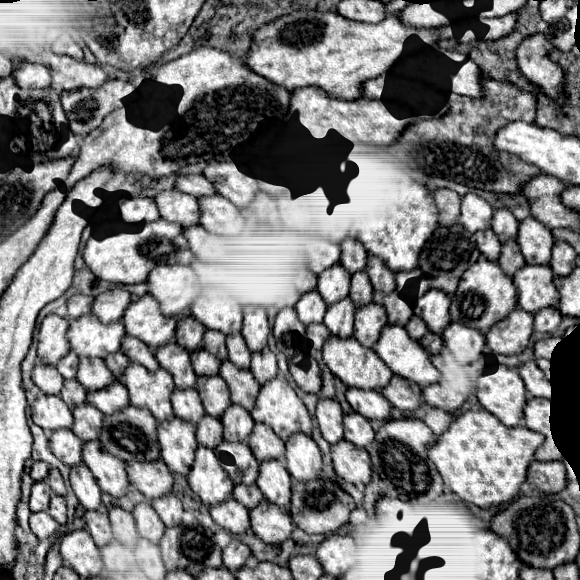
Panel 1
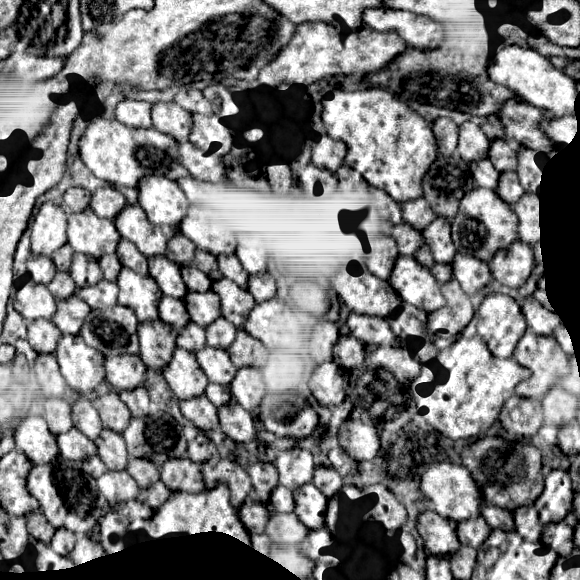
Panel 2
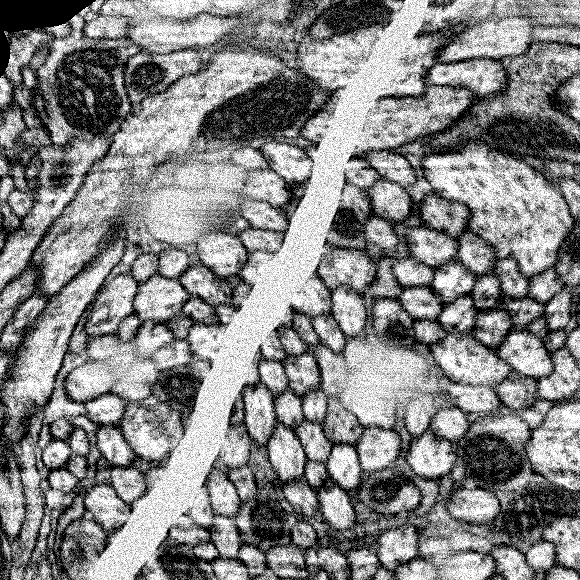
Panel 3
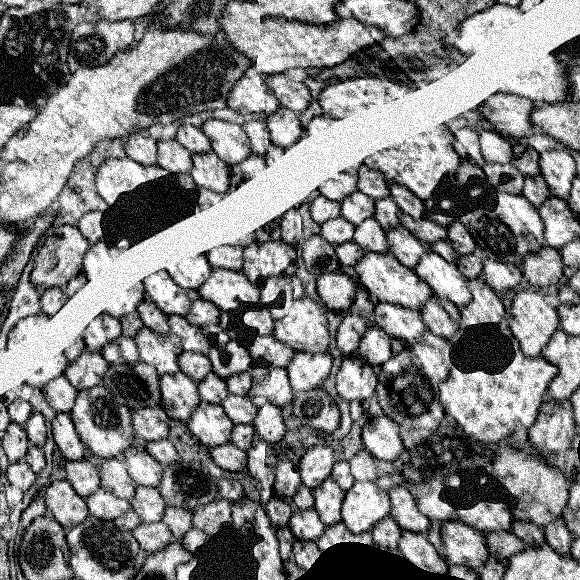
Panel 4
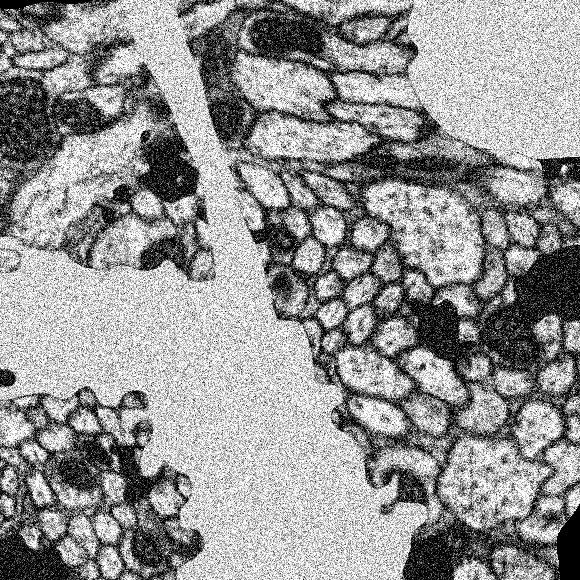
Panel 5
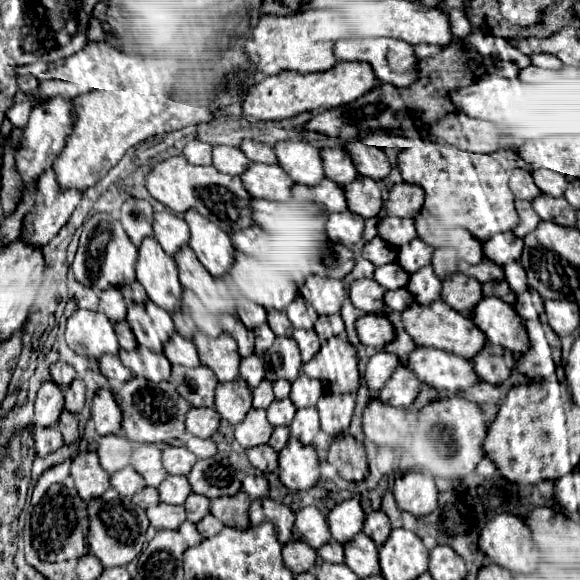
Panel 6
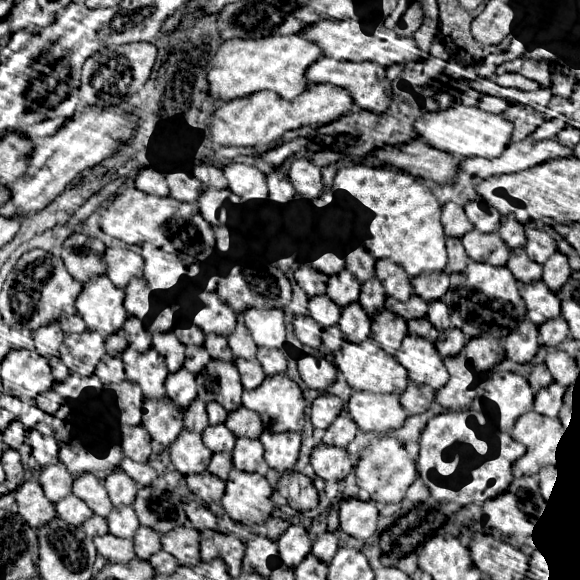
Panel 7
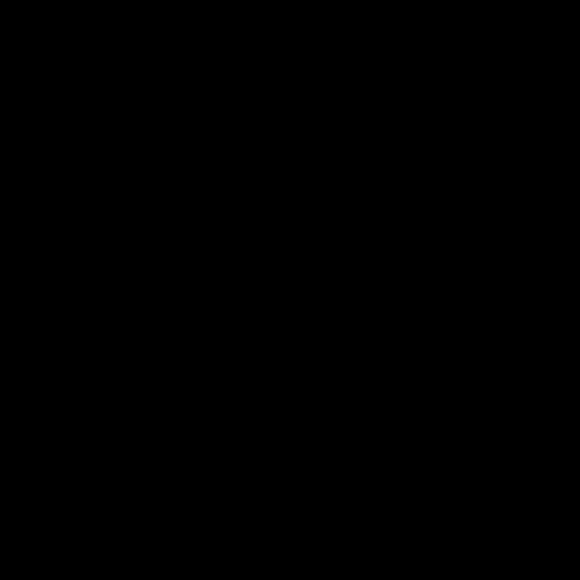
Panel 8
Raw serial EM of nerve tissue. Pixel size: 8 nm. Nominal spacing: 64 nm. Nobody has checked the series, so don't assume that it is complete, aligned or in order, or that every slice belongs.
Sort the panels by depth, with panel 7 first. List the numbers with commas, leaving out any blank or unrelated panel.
7, 6, 5, 4, 3, 2, 1

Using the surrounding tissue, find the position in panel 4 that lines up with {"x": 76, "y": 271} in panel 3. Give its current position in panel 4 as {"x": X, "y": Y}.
{"x": 20, "y": 214}

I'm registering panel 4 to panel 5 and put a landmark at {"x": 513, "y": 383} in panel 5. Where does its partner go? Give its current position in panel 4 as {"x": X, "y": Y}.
{"x": 507, "y": 279}

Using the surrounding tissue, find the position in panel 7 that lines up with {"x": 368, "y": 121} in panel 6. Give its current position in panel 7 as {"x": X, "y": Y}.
{"x": 347, "y": 147}

